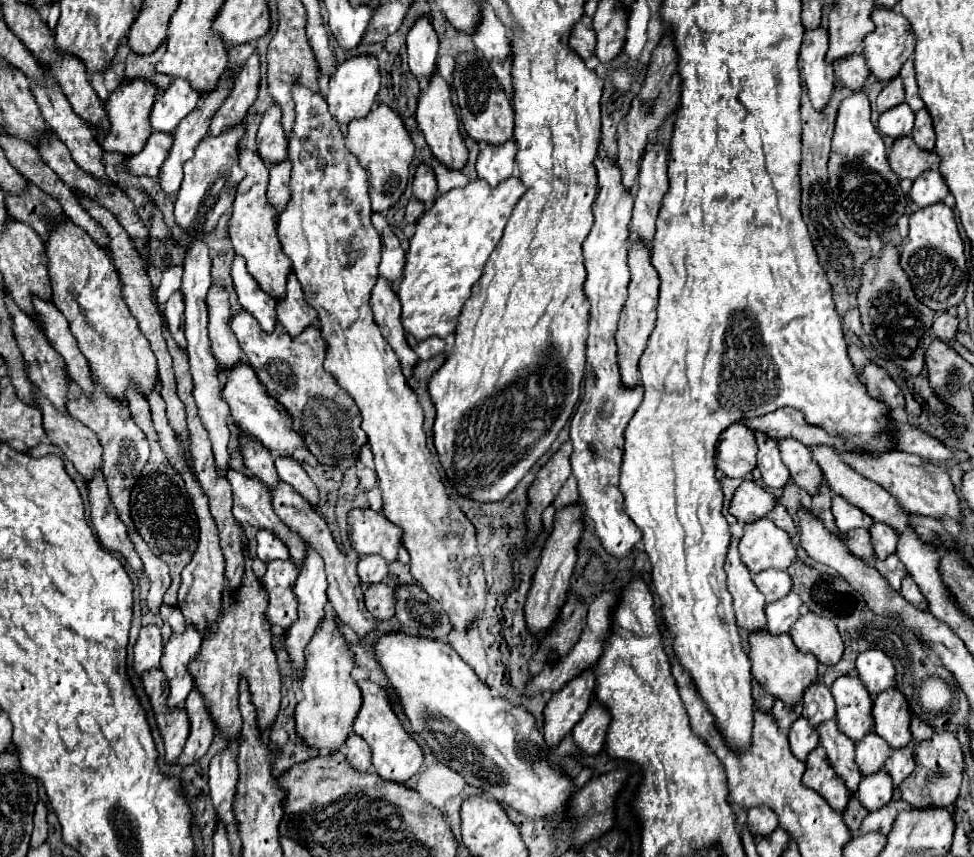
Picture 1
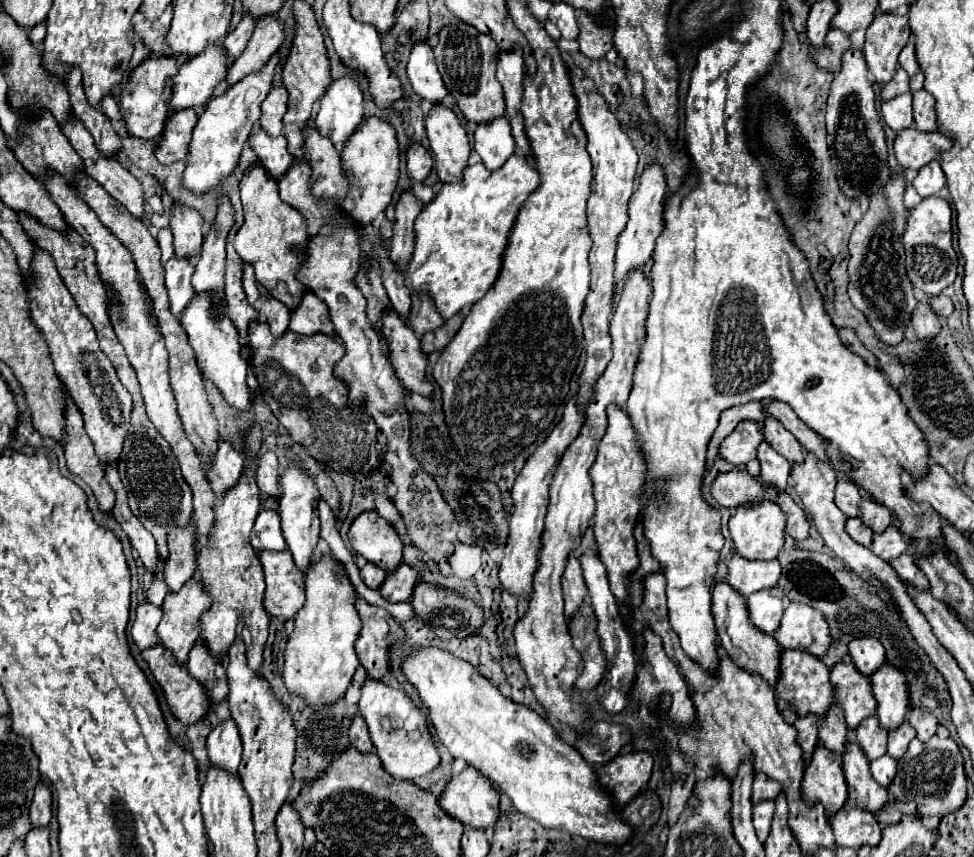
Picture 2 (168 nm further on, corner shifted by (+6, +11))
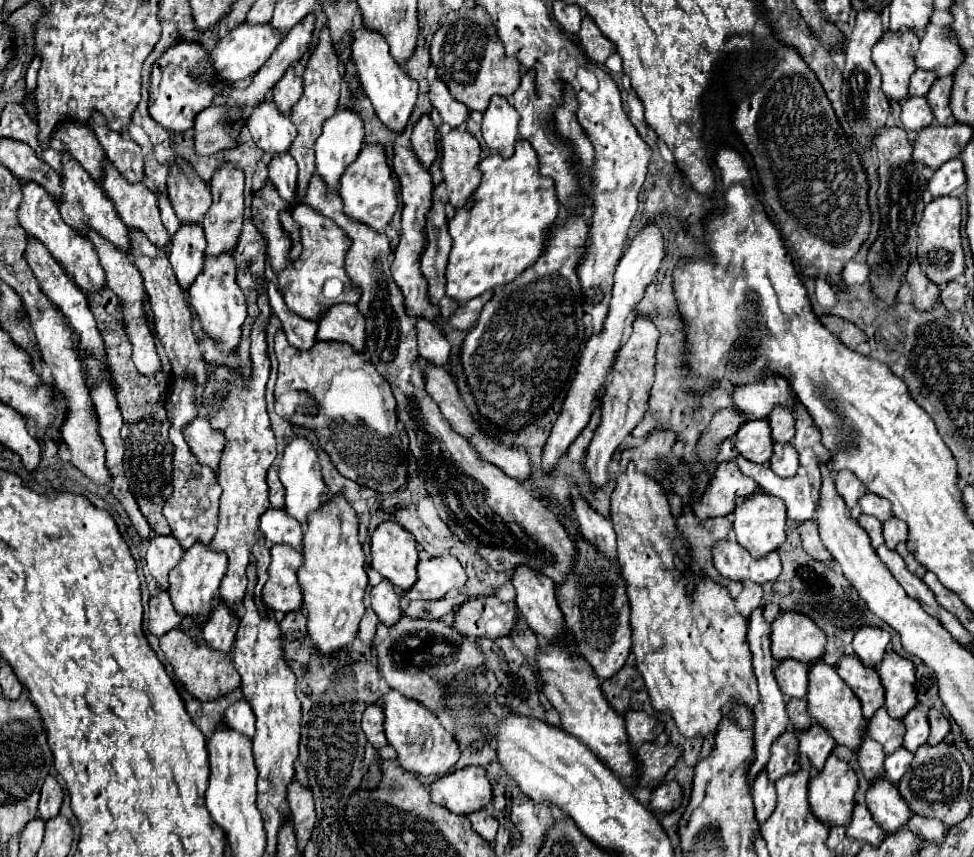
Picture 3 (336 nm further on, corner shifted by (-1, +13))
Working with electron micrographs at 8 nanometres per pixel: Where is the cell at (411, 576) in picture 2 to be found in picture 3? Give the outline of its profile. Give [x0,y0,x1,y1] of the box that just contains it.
[404,555,466,599]

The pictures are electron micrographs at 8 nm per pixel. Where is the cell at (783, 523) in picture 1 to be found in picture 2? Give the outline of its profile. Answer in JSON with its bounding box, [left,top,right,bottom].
[777,495,809,541]

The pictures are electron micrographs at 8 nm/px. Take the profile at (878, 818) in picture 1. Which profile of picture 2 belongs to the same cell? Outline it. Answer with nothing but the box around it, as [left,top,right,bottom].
[877,801,917,827]

